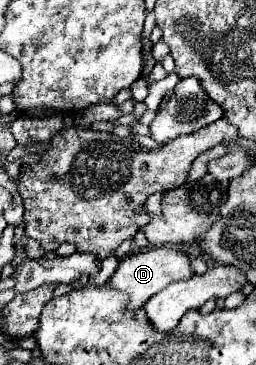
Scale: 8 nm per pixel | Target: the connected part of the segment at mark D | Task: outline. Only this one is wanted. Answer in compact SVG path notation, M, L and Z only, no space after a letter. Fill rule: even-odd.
M152 248L124 258L116 268L116 272L112 274L112 278L108 280L108 286L128 294L130 296L128 308L132 310L132 308L142 308L150 296L164 290L168 284L186 280L186 278L190 278L190 258L186 254L178 250L168 250L168 248Z

